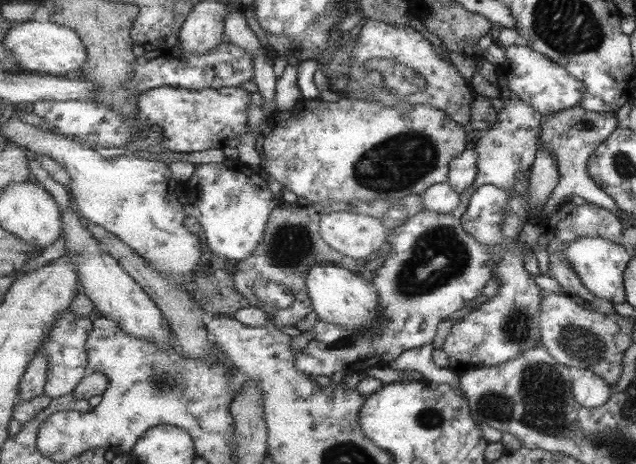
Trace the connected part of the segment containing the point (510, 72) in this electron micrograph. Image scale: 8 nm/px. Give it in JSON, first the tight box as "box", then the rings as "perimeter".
{"box":[500,45,586,117],"perimeter":[[[512,45],[503,48],[506,61],[500,64],[506,76],[509,87],[528,104],[534,106],[545,117],[549,114],[559,113],[580,105],[586,92],[586,85],[574,78],[560,63],[536,52],[529,45]]]}

